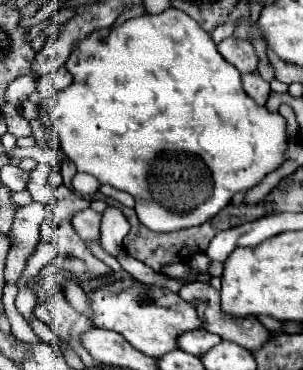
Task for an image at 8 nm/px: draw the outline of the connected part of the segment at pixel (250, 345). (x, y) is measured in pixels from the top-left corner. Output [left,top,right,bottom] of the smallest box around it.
[179,281,269,349]

